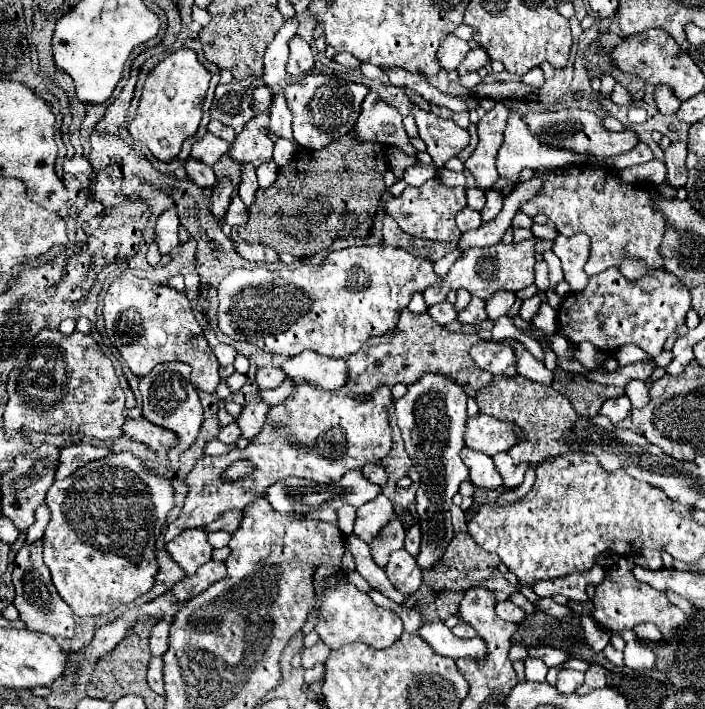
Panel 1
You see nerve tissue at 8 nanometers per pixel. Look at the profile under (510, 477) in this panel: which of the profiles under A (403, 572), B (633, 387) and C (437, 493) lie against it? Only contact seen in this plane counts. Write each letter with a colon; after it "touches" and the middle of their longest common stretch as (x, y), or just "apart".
A: apart
B: apart
C: apart

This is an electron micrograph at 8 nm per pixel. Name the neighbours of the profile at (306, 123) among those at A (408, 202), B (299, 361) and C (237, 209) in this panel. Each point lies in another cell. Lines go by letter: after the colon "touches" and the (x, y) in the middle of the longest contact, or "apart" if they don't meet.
A: apart
B: apart
C: apart

